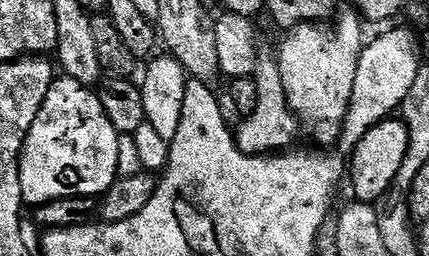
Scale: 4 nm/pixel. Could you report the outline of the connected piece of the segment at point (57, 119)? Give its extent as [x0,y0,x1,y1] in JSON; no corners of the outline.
[20,75,121,206]

